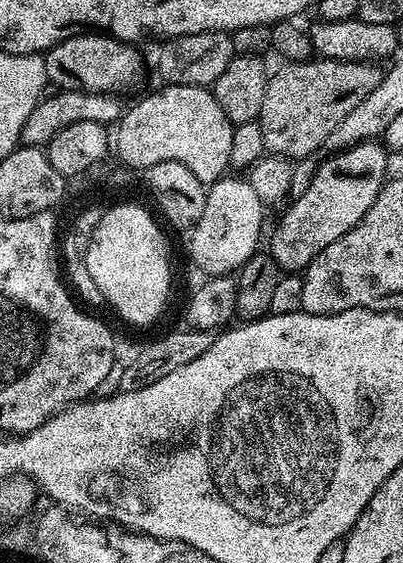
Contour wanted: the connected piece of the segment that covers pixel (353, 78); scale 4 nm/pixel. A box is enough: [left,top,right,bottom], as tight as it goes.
[257,57,383,159]

